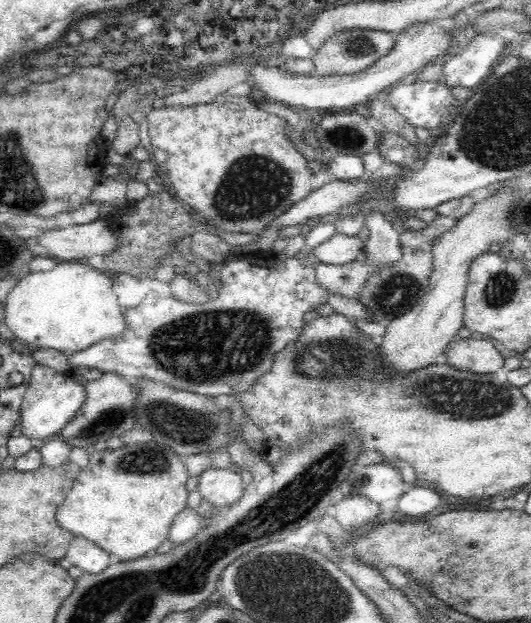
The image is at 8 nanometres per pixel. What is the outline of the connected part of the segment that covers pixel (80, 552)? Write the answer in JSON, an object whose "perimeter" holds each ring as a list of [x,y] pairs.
{"perimeter":[[[74,536],[65,556],[86,573],[95,574],[110,565],[110,554],[84,537]]]}

